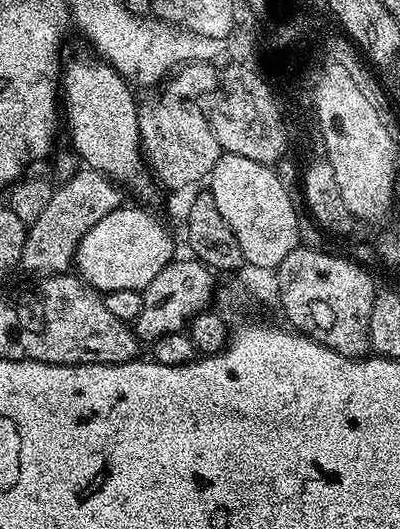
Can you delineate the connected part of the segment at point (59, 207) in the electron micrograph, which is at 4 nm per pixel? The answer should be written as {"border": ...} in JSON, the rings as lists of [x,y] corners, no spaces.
{"border":[[[89,168],[79,171],[79,174],[72,175],[63,186],[59,185],[55,189],[52,200],[44,207],[44,213],[26,231],[20,266],[34,274],[30,276],[67,273],[71,269],[80,240],[84,240],[88,228],[104,220],[108,212],[123,205],[123,191],[110,179]]]}

